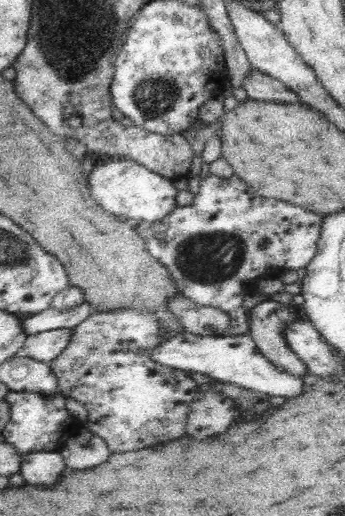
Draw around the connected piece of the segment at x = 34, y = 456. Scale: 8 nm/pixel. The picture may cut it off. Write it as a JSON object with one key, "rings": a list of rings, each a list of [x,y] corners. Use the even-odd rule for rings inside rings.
{"rings":[[[33,451],[22,455],[18,472],[35,486],[53,486],[64,471],[66,462],[57,451]]]}

